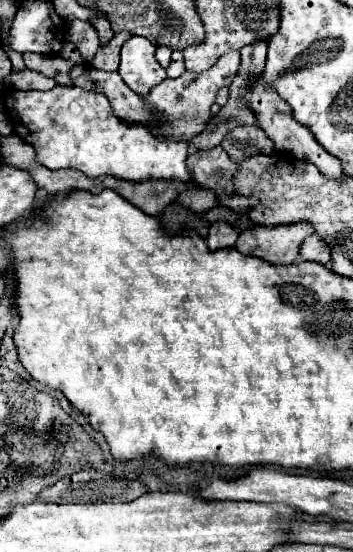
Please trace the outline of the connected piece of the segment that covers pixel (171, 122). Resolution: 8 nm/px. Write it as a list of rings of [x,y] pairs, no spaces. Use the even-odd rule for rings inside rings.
[[[228,51],[216,61],[216,65],[212,65],[210,69],[206,69],[202,73],[186,71],[178,79],[164,79],[160,85],[156,85],[150,93],[146,93],[142,97],[144,105],[148,105],[152,109],[152,115],[160,117],[160,125],[148,123],[144,127],[154,137],[162,137],[162,139],[170,139],[170,141],[190,141],[204,131],[206,123],[212,117],[210,107],[216,101],[218,89],[228,87],[232,83],[238,67],[240,67],[240,51]]]

